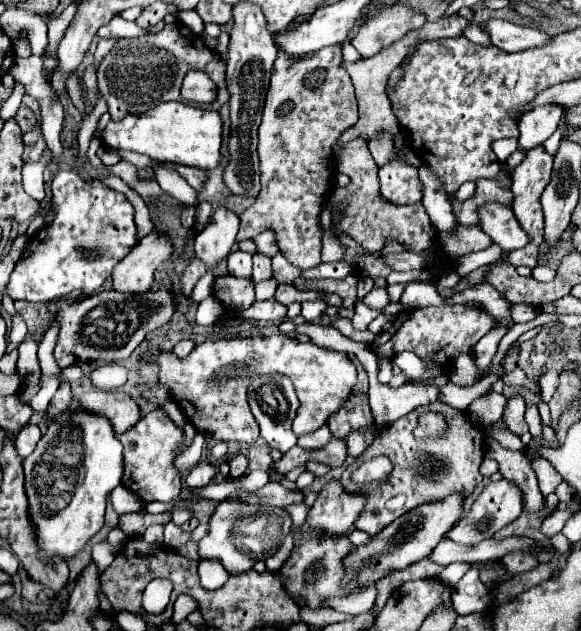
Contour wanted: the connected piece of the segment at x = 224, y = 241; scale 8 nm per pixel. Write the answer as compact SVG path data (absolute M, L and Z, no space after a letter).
M218 207L212 215L210 225L200 231L194 239L194 253L196 257L200 257L208 269L212 269L220 259L224 259L234 241L236 241L236 233L240 227L240 217L226 209L226 207Z

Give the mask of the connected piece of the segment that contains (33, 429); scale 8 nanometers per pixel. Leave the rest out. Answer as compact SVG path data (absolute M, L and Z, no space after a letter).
M26 425L26 427L18 433L16 443L14 443L18 455L28 457L28 455L34 451L34 447L36 447L36 443L38 443L40 437L42 437L42 433L40 433L38 425Z

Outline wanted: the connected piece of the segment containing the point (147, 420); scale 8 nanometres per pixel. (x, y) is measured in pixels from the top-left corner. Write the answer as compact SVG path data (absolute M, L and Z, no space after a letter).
M154 409L144 415L132 429L118 437L124 445L122 485L128 487L144 503L174 501L182 485L182 473L174 465L176 457L180 455L182 437L184 431L164 413L164 409Z

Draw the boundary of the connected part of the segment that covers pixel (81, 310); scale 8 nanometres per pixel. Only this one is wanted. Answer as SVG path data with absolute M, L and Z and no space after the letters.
M164 289L138 295L102 291L88 295L78 303L68 303L56 311L56 321L60 323L60 327L54 347L54 359L58 367L88 361L128 359L132 351L148 337L148 333L170 321L174 309L174 297Z

